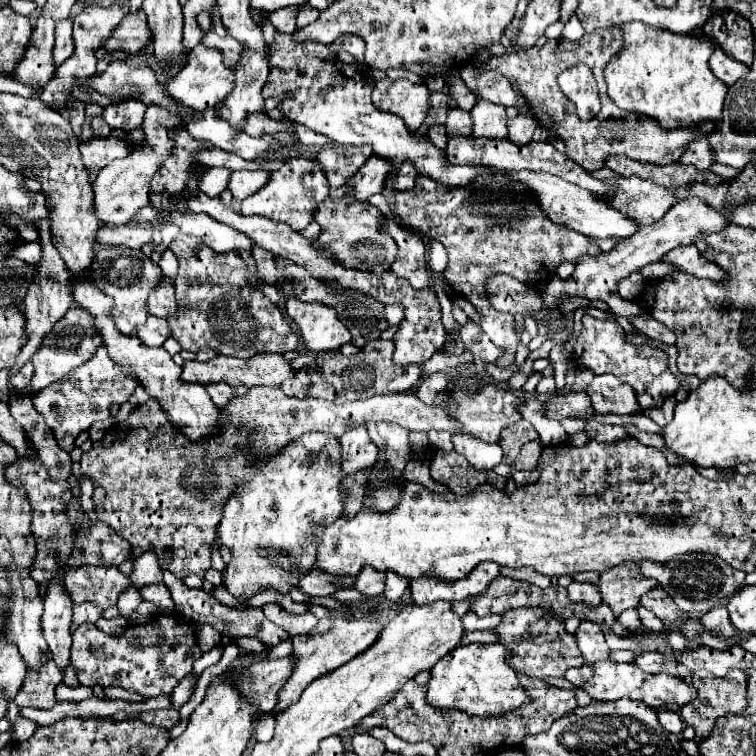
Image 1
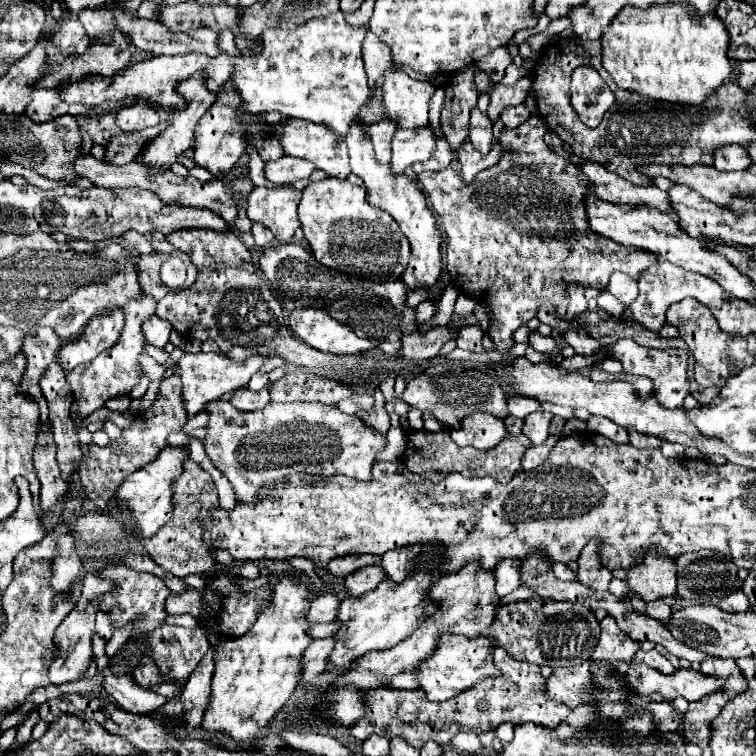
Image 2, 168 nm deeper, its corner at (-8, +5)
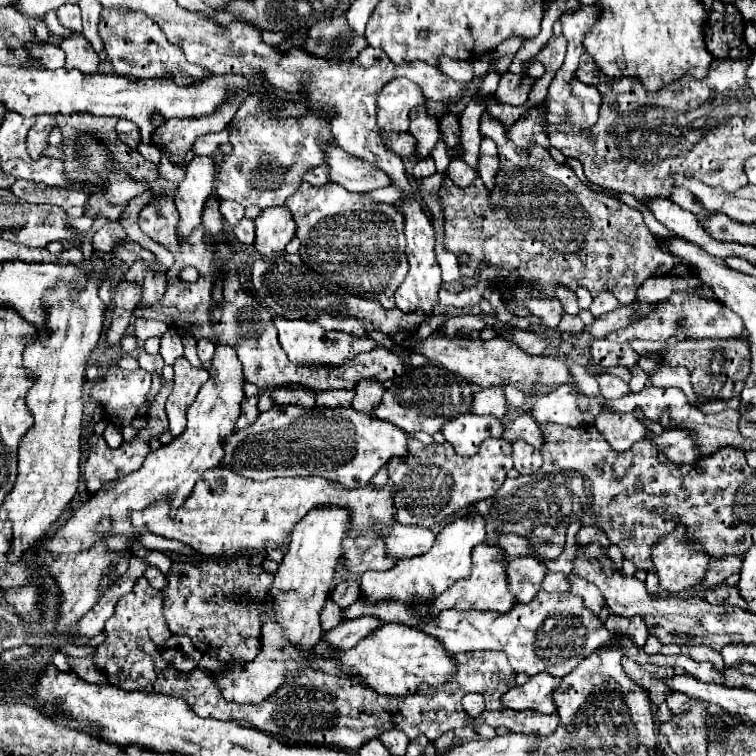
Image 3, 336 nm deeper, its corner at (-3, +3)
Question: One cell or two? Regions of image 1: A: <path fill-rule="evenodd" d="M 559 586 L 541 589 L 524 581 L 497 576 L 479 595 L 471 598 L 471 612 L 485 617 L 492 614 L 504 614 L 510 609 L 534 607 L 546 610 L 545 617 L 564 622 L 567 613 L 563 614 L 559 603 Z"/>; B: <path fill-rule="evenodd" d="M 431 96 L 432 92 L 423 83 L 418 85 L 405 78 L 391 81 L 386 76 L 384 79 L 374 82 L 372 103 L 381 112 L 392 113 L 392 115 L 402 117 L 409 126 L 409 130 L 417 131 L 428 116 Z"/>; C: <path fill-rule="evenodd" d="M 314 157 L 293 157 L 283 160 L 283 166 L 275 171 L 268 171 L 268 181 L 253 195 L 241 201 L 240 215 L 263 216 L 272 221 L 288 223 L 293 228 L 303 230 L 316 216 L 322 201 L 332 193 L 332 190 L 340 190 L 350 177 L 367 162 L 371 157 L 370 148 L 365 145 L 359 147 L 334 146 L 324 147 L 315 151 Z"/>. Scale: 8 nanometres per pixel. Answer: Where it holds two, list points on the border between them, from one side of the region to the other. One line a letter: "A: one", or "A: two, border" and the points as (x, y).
A: one
B: one
C: two, border (314, 156), (315, 162), (324, 173), (331, 190)

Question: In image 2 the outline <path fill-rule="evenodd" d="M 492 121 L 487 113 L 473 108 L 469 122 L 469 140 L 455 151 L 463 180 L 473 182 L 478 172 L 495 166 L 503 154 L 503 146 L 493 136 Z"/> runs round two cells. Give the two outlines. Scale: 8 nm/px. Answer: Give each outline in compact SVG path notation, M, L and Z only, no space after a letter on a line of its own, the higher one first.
M477 107L473 108L470 115L468 141L482 155L488 154L496 141L492 126L492 121L487 113L481 112Z
M470 141L465 142L455 151L455 160L460 163L460 173L463 180L469 184L473 182L478 172L495 166L501 155L503 154L503 146L498 141L494 144L488 154L482 155L470 144Z

